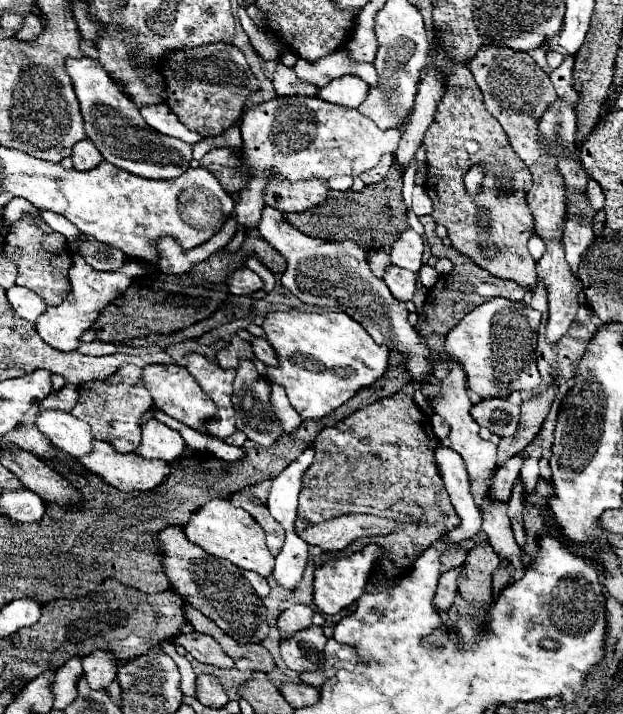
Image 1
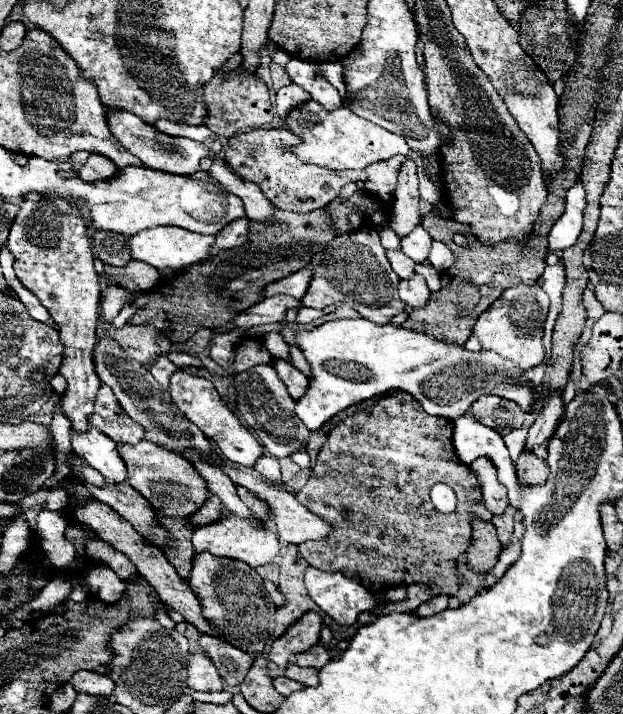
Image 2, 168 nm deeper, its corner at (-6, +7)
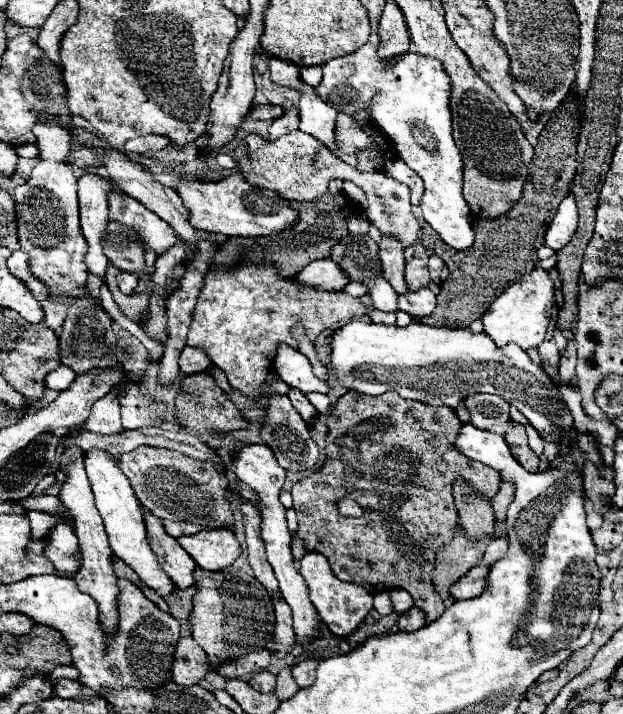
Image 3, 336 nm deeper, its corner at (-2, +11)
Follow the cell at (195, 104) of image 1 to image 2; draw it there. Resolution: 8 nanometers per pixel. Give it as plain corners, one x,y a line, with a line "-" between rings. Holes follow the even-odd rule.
218,70
212,82
208,84
208,88
204,88
204,102
208,106
204,124
214,134
224,136
224,138
230,138
238,132
246,132
250,128
260,128
264,124
270,124
274,118
266,84
258,76
244,76
244,80
236,80
236,72
238,70
222,78
222,72

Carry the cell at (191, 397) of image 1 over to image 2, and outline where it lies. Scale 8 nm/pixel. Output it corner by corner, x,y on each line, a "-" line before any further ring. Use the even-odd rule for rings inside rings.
178,370
172,378
170,378
170,394
176,402
176,406
186,414
186,418
190,422
194,422
204,436
208,436
208,440
214,440
222,452
224,458
246,466
246,468
254,468
256,460
264,454
260,442
248,432
246,426
242,426
242,422
226,408
226,404
220,400
214,384
206,378
200,376
192,376
184,370

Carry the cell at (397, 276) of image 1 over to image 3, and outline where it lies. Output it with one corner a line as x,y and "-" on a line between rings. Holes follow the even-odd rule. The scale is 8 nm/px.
420,288
418,292
408,290
398,296
398,308
408,312
410,316
428,316
436,306
436,296
430,288

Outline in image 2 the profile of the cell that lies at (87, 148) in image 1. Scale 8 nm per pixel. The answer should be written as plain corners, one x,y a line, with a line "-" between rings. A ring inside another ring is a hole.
92,154
88,162
80,168
78,176
84,182
102,182
102,180
112,180
116,176
116,166
112,166
112,160
104,160
104,156

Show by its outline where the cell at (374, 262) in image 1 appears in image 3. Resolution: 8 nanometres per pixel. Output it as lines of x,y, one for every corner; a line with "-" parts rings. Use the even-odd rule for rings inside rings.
410,258
406,262
406,284
410,290
418,290
422,286
428,286
430,282
430,274
428,274
428,266
424,260
420,258

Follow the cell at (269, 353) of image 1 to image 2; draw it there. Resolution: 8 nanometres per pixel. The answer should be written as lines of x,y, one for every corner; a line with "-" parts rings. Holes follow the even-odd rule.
276,360
276,372
278,372
280,380
286,384
286,388
294,400
300,400
306,394
308,378
300,370
296,370
292,364
288,364
284,360

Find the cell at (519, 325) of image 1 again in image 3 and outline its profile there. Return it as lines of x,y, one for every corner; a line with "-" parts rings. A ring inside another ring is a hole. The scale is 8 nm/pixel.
534,268
532,272
524,274
520,280
510,284
486,310
482,316
484,332
496,342
498,348
506,344
518,344
524,350
536,348
544,342
544,334
550,322
550,308
554,302
554,284
550,274
542,268

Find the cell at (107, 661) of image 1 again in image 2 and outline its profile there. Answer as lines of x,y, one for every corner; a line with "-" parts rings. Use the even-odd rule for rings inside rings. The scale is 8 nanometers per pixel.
76,672
70,684
78,694
92,694
92,696
110,696
114,690
112,680
96,672

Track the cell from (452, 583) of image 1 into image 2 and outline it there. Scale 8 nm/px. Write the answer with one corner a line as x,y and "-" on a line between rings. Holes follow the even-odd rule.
438,596
438,598
432,598
432,600
424,602
424,604
420,604
420,606
414,610
414,614
428,618
428,616
434,616
434,614
438,614
438,612
444,612
446,608
448,608
448,596

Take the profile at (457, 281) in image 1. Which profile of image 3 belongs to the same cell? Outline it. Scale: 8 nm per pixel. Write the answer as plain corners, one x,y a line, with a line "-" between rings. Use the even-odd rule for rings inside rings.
576,92
564,98
564,104
552,114
544,124
538,144
534,146
534,158
528,164
528,180
524,184
522,198
514,208
496,220
476,220
474,234
476,240
468,250
454,250
436,236
430,224
422,224
420,240
426,248
432,248
440,258
444,258
450,276
440,284
438,306
434,316
420,318
418,322
444,328
468,328
472,320
484,316
486,308
498,294
522,278
522,274
532,272
538,262
538,248
544,244
544,232
556,214
558,204
568,196
570,182
576,172
576,146
580,136
580,102

